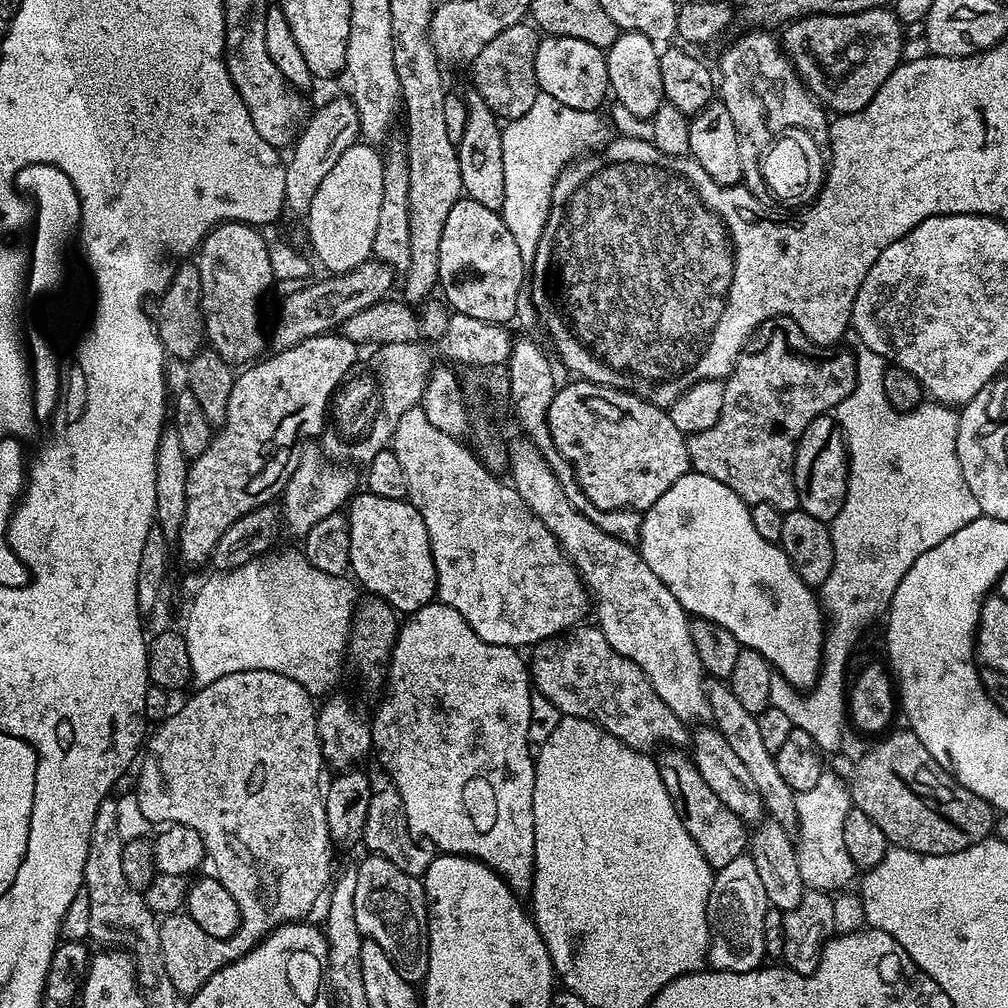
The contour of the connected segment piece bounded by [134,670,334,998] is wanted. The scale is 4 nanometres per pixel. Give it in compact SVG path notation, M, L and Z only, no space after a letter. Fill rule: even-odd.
M242 670L238 674L226 674L226 678L218 678L218 682L210 682L210 686L205 688L196 688L193 693L193 696L177 712L175 709L175 711L165 716L163 720L155 725L156 733L149 738L148 742L146 740L148 757L144 761L142 761L143 759L139 761L139 764L141 763L140 777L137 778L136 788L134 788L138 809L153 825L181 824L198 830L210 864L212 860L213 869L211 868L211 871L216 879L222 882L222 886L226 886L226 890L230 890L230 894L234 894L234 902L238 902L240 925L238 930L234 930L234 934L228 940L210 938L206 934L206 930L202 930L198 926L198 922L191 920L186 914L168 914L159 921L162 960L165 962L166 972L169 974L170 981L174 984L174 990L184 998L193 996L215 972L245 956L254 945L260 943L268 935L268 932L264 929L264 924L268 924L268 912L272 912L272 920L276 920L276 908L280 908L280 896L276 896L276 888L268 888L268 884L272 884L272 880L264 880L264 876L268 876L268 868L272 868L272 872L292 872L292 900L296 900L296 896L304 896L304 904L315 905L319 901L320 891L322 891L322 896L334 876L334 867L332 868L334 845L332 839L328 836L322 780L320 784L322 759L319 735L316 733L317 701L302 685L294 682L294 678L286 678L286 674L274 674L270 670ZM228 832L268 832L268 852L264 852L264 864L268 864L268 868L264 868L264 872L260 872L260 880L256 880L256 872L252 872L252 868L248 868L248 860L256 860L256 856L248 856L248 852L244 852L244 848L240 848L240 844L236 844L236 836L228 836Z

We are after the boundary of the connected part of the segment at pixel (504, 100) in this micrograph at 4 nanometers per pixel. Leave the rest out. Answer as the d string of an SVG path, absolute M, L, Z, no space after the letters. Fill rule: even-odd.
M521 22L502 30L498 38L482 46L482 54L473 58L471 87L490 106L490 110L501 121L517 120L534 106L534 98L540 93L538 78L534 70L534 58L538 54L541 37L531 23Z

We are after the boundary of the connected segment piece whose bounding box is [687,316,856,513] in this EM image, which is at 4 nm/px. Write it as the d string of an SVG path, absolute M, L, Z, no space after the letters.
M773 316L770 320L763 320L760 323L759 328L756 329L750 343L745 347L744 351L740 353L740 356L736 359L736 365L732 367L732 372L727 378L723 381L724 385L724 393L722 394L722 414L718 414L718 422L714 426L710 426L710 430L702 430L701 432L696 432L693 436L687 437L688 442L688 463L690 465L691 471L693 472L701 472L702 474L706 474L710 478L714 478L718 482L722 482L726 486L730 486L730 490L734 490L734 494L738 494L742 499L744 499L745 504L751 506L757 504L758 502L766 502L770 506L774 506L780 512L794 512L797 511L800 507L800 499L798 498L798 490L796 489L796 483L794 482L794 474L792 471L794 470L794 462L796 461L796 447L798 446L798 442L802 438L802 434L806 430L806 426L810 426L810 422L814 422L814 418L818 418L819 416L823 416L825 414L831 413L835 410L836 407L843 400L849 396L850 393L854 390L854 386L856 385L856 357L853 355L851 351L849 352L836 352L840 350L833 350L828 346L821 346L818 344L812 343L812 341L808 340L804 334L802 334L802 330L798 326L798 322L794 322L789 318L789 316Z

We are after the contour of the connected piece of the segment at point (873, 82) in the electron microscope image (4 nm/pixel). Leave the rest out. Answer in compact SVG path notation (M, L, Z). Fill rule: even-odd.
M871 8L845 16L804 16L783 29L782 47L812 97L832 114L862 110L902 62L904 32L895 11Z

